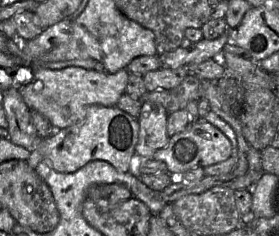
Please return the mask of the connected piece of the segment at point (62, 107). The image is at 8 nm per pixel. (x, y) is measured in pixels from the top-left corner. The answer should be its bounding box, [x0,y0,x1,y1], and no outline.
[20,67,129,130]

